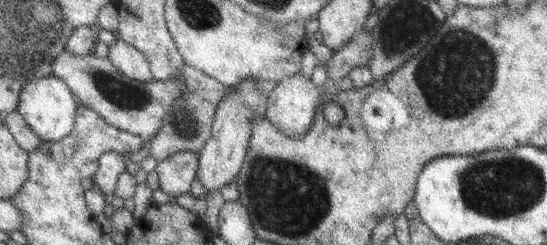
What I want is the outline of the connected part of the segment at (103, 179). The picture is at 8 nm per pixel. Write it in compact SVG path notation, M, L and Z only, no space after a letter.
M106 152L101 155L100 166L91 179L96 189L103 194L115 195L120 176L125 173L126 154L119 152Z

